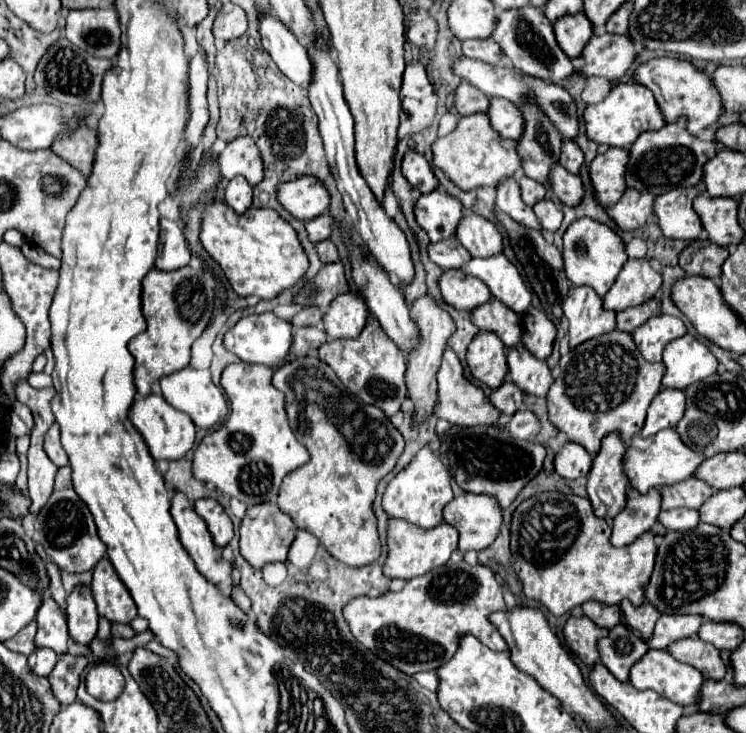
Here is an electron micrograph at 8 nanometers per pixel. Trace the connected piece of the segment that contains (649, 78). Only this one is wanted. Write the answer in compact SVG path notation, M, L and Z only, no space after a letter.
M658 57L648 63L642 63L636 69L636 81L648 87L656 103L660 105L664 117L668 123L676 123L680 117L688 117L688 131L692 135L698 135L702 129L714 125L722 115L722 99L718 89L714 87L710 75L704 71L698 71L690 61L676 59L676 57Z

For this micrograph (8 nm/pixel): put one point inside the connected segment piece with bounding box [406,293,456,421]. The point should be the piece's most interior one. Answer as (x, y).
(437, 327)

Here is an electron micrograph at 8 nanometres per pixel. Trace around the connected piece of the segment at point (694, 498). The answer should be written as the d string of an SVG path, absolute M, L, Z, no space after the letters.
M686 479L684 483L676 483L672 487L662 487L662 509L676 509L676 507L686 507L686 509L700 509L704 501L710 499L714 489L702 481L702 479Z

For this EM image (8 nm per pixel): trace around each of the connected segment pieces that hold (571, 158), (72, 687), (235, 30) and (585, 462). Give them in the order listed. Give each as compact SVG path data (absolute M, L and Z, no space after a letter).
M562 143L562 157L560 157L560 165L564 169L568 169L570 173L578 175L580 167L584 165L584 153L576 143Z
M72 653L60 655L60 659L58 659L56 667L52 669L52 673L48 675L48 679L52 683L52 691L54 691L56 699L62 705L76 701L80 673L86 669L86 665L88 665L88 659L84 655L72 655Z
M226 3L214 21L214 35L222 41L232 41L242 37L246 29L248 29L248 17L244 9L234 3Z
M566 443L554 459L556 473L564 479L578 479L588 475L592 469L592 455L580 443Z

